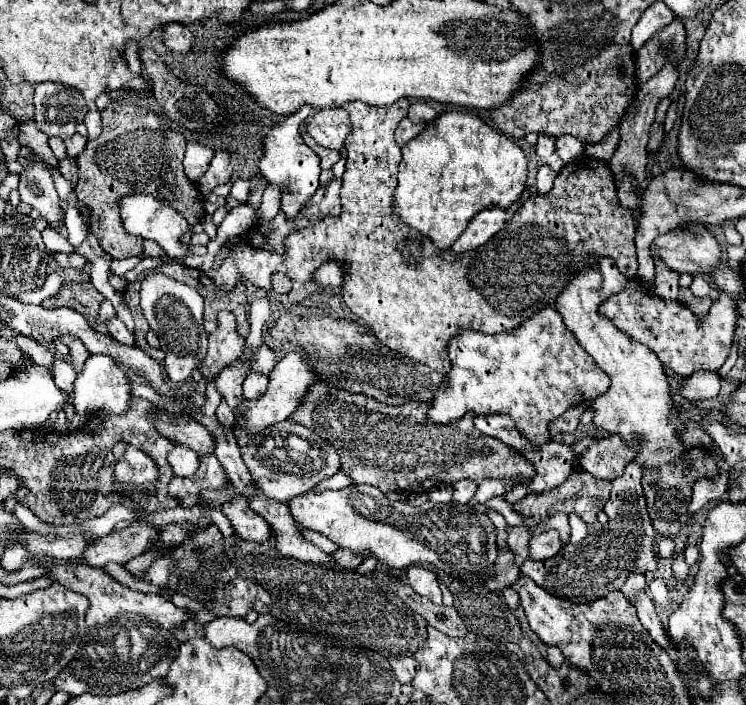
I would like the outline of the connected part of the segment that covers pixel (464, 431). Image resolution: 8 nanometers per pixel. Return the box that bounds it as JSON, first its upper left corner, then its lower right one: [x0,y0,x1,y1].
[238,385,534,501]

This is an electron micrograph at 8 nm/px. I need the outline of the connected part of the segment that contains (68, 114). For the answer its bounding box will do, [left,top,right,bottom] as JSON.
[34,83,88,139]

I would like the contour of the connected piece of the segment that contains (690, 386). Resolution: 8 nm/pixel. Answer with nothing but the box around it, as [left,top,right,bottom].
[676,371,720,401]

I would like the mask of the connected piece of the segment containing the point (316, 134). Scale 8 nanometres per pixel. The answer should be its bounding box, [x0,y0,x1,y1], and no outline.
[308,109,350,149]

